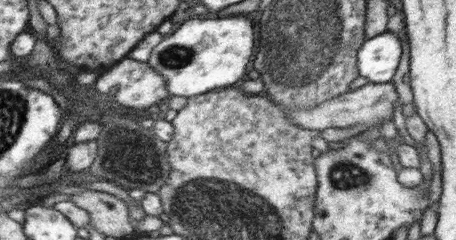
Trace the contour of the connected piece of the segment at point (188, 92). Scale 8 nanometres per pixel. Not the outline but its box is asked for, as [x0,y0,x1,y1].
[146,17,252,97]

